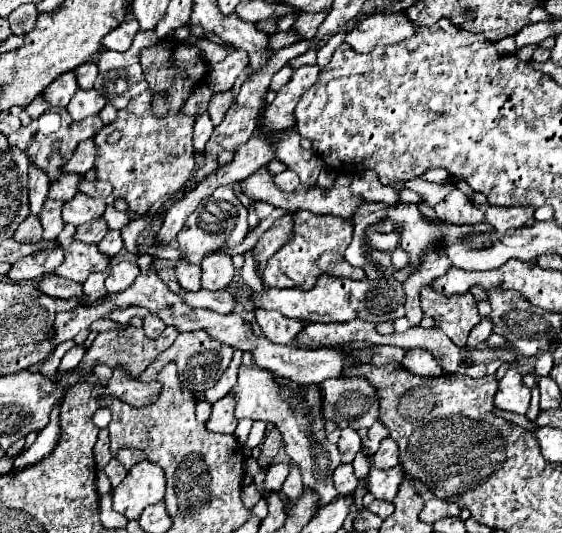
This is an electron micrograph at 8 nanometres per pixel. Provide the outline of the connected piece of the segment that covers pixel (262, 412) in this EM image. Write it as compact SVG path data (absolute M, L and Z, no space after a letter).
M241 367L237 387L233 387L231 393L239 395L239 403L235 409L237 419L261 419L279 427L279 431L283 433L287 455L301 469L303 485L313 489L313 493L319 497L315 511L329 505L329 501L335 501L339 493L333 485L333 471L341 463L341 457L337 447L325 439L325 421L321 417L321 393L317 391L317 387L311 385L309 389L303 389L297 383L285 381L283 377L277 379L277 375L267 369Z

